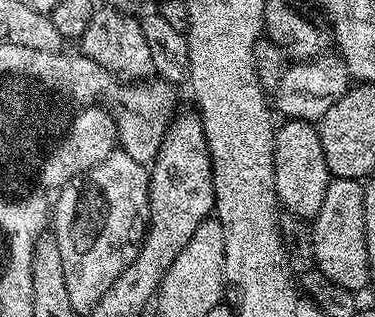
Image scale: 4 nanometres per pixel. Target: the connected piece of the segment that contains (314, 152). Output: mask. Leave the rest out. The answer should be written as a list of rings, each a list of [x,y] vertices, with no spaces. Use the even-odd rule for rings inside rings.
[[[286,119],[283,124],[277,128],[274,137],[274,191],[278,194],[279,204],[289,214],[302,221],[314,221],[332,180],[318,128],[305,119]]]

